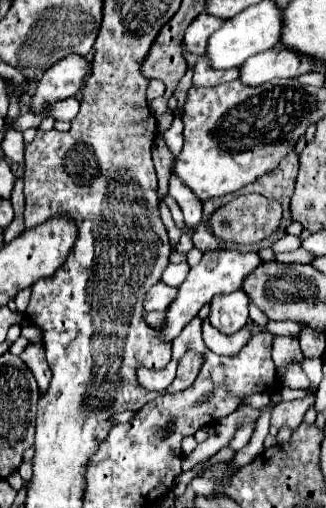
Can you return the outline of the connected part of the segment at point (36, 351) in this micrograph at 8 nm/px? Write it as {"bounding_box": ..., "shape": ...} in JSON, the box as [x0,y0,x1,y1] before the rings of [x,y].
{"bounding_box":[21,342,49,390],"shape":[[[29,342],[25,346],[25,350],[21,352],[21,360],[29,366],[29,370],[33,372],[33,376],[37,378],[37,384],[39,384],[39,390],[47,390],[49,386],[49,366],[45,362],[45,354],[43,354],[43,344],[41,342]]]}

